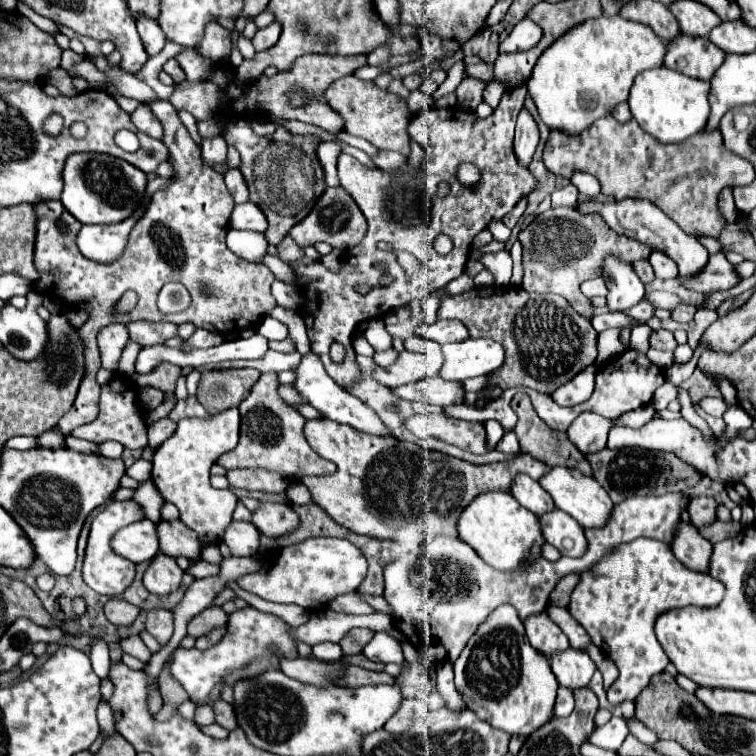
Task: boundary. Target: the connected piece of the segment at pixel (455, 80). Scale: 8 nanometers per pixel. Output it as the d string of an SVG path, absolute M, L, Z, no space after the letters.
M463 60L456 62L452 68L448 71L446 80L439 86L439 88L433 94L433 100L436 101L444 95L455 91L459 83L463 79L463 72L465 69L465 63Z

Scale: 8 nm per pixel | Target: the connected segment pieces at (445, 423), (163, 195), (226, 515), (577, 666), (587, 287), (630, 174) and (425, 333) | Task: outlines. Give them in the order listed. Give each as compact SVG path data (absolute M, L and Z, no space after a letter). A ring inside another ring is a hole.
M413 415L405 421L407 429L417 437L441 439L449 445L467 449L471 453L487 453L487 433L483 423L457 421L447 415Z
M155 99L147 105L165 129L163 143L169 147L169 161L175 167L175 181L151 197L145 215L135 223L129 235L129 243L121 259L109 265L89 261L77 249L79 221L71 217L59 201L41 201L35 205L35 269L39 279L33 283L33 287L41 295L63 301L63 305L69 309L73 307L89 313L85 325L77 329L79 339L83 341L85 373L71 411L57 423L65 435L69 435L71 429L91 423L97 417L101 385L97 383L95 375L101 369L101 355L97 347L97 333L101 327L109 323L127 325L131 321L175 325L193 323L195 327L225 335L231 331L255 329L261 319L275 307L275 299L271 295L271 283L275 279L273 273L265 265L253 265L237 257L225 245L229 217L233 213L235 201L225 187L223 175L199 163L201 149L191 139L187 127L177 115L177 109L169 101ZM167 281L181 281L189 289L193 301L183 313L165 315L157 311L155 299ZM129 289L139 297L135 309L127 315L115 315L111 311L113 305Z
M231 407L211 419L181 419L177 431L155 451L153 483L165 497L177 505L181 521L191 527L201 543L221 543L231 523L237 497L230 489L215 489L209 483L209 469L221 453L235 449L239 441L239 409Z
M569 647L567 651L551 657L551 669L561 687L579 689L591 681L595 673L595 663L585 651Z
M593 279L593 281L585 281L583 285L581 285L581 291L591 299L591 297L597 297L597 295L601 295L601 297L605 297L607 295L607 285L605 285L605 279Z
M611 115L599 119L599 123L593 123L593 127L577 137L551 131L543 161L547 169L557 175L571 177L577 169L595 175L601 183L601 193L611 195L617 201L625 197L649 199L689 235L703 233L709 237L717 237L725 225L717 211L721 189L727 185L749 185L755 177L749 161L727 155L719 131L701 131L683 143L665 145L647 135L639 123L631 121L621 125L615 123Z
M439 319L431 325L419 325L417 335L445 345L445 343L457 343L469 339L469 329L457 319L449 319L449 321Z

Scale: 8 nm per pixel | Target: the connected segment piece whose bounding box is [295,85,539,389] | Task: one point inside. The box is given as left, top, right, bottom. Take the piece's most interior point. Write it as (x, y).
(404, 217)

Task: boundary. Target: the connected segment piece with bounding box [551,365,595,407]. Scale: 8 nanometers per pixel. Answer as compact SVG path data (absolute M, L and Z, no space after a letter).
M591 365L591 367L587 367L587 371L581 371L579 375L575 375L575 379L571 379L563 387L559 387L559 391L555 391L551 397L563 407L577 405L591 397L593 387L595 387L595 367Z

